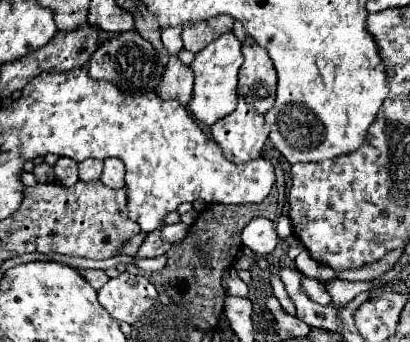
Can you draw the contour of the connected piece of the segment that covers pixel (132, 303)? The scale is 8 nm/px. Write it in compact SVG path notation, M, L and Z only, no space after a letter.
M123 272L99 290L101 306L119 322L135 324L157 300L155 286L141 274Z

